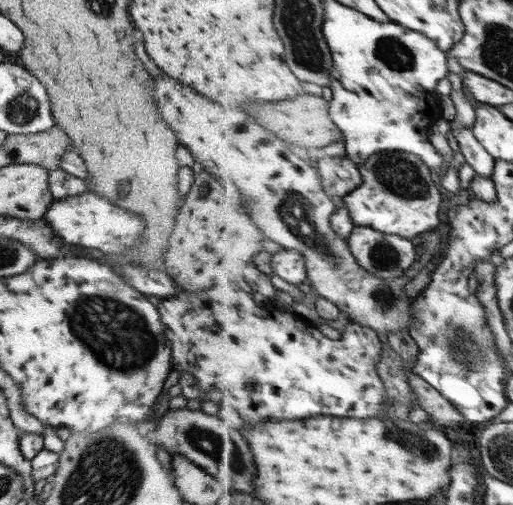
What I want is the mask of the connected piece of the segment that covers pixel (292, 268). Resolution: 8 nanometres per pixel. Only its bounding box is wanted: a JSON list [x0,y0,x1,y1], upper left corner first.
[271,249,309,286]

